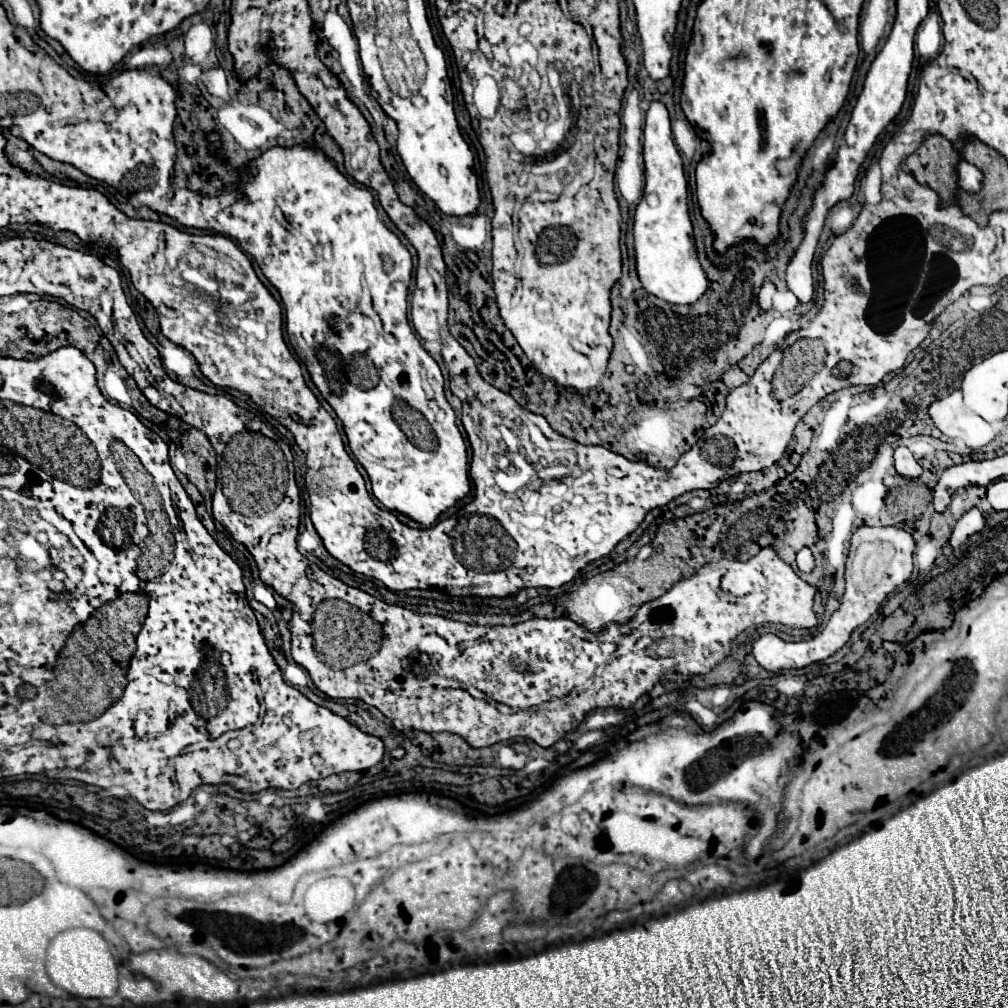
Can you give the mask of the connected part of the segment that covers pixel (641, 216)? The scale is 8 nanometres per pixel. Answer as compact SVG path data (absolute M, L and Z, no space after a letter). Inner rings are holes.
M651 102L645 120L643 136L645 156L645 194L633 216L635 260L637 274L643 288L657 298L673 304L693 304L709 288L705 272L697 262L693 240L693 226L687 208L687 182L683 162L673 142L671 121L667 108L661 102Z

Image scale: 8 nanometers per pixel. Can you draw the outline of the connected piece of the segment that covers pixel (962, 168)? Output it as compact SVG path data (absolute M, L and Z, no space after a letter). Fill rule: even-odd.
M965 160L959 162L957 176L959 176L957 188L963 190L963 192L967 192L967 194L975 194L983 186L983 172L977 166L973 166L973 164L965 162Z

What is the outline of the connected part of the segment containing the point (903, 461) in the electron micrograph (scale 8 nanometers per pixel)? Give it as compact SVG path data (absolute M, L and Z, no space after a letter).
M905 446L895 448L893 462L895 462L895 472L901 478L919 478L919 462L913 458L913 454Z

